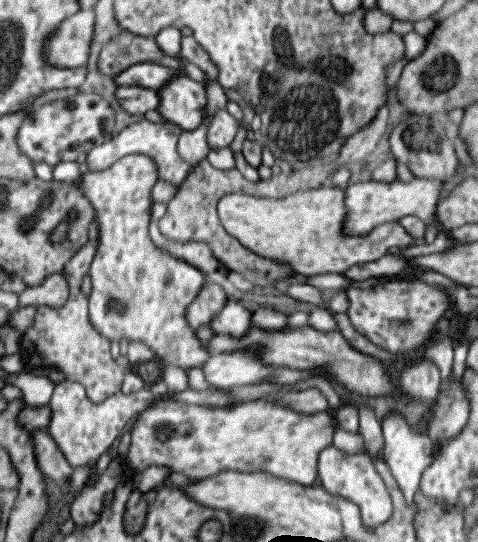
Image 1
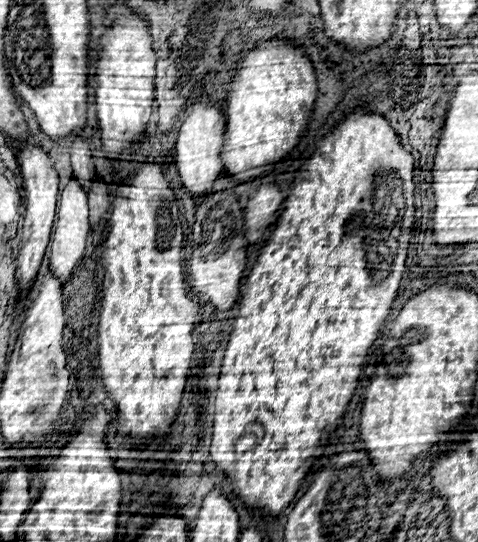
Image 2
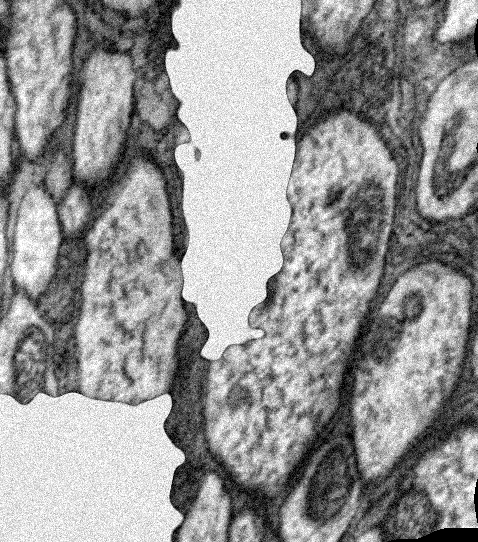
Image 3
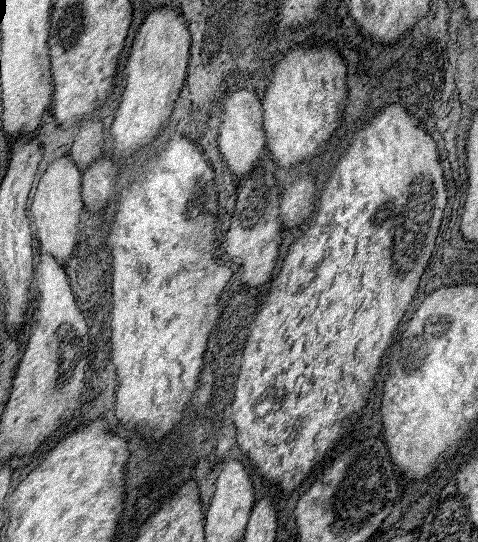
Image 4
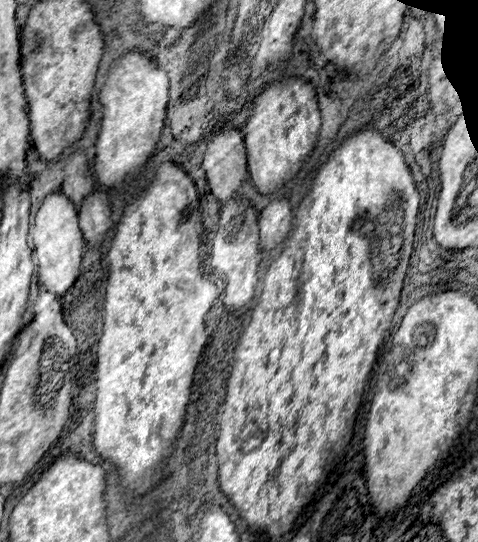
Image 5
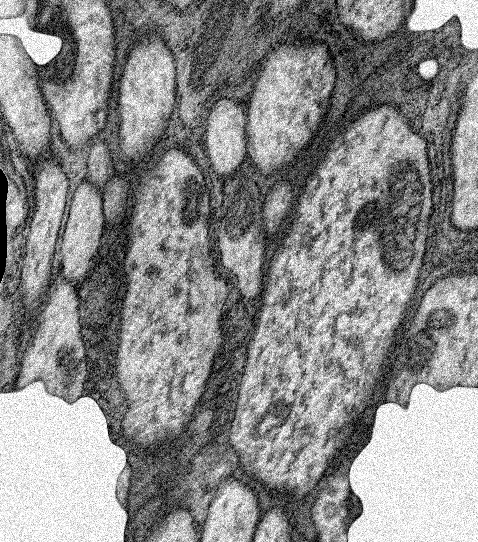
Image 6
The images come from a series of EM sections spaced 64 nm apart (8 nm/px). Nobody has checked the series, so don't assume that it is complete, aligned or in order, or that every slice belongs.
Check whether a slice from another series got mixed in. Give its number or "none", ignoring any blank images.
1

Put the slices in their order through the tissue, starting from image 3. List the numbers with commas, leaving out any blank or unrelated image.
3, 5, 4, 6, 2

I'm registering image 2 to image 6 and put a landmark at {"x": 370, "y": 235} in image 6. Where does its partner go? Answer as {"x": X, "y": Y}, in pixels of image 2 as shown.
{"x": 357, "y": 243}

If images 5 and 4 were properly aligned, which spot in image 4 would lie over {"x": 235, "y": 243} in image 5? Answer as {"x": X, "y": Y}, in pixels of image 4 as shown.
{"x": 256, "y": 228}

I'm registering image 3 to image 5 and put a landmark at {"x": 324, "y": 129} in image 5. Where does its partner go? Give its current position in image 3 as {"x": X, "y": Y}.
{"x": 297, "y": 101}

